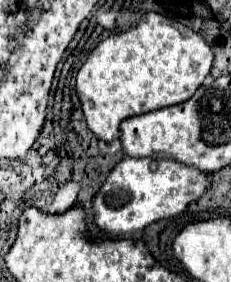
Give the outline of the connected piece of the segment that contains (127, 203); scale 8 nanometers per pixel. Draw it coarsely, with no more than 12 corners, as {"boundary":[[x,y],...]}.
{"boundary":[[123,158],[93,200],[111,234],[181,214],[211,174]]}

